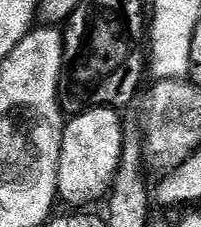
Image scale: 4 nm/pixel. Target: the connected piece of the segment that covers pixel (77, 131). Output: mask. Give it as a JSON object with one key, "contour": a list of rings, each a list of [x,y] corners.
{"contour":[[[90,106],[79,116],[70,116],[66,133],[62,139],[62,158],[58,167],[58,195],[64,201],[84,204],[88,200],[96,200],[111,189],[122,164],[122,148],[125,146],[124,120],[118,117],[119,109],[114,106]]]}

